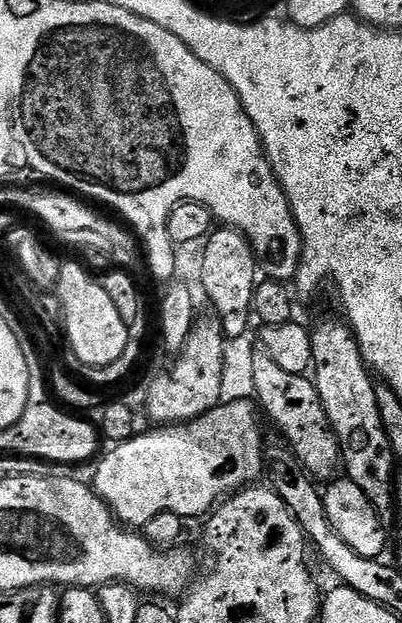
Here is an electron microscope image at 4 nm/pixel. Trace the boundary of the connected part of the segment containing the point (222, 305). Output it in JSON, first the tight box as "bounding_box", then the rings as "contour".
{"bounding_box":[202,226,260,341],"contour":[[[229,226],[211,231],[202,252],[202,288],[214,307],[227,341],[238,340],[250,328],[254,316],[254,290],[260,283],[258,259],[243,232]]]}

